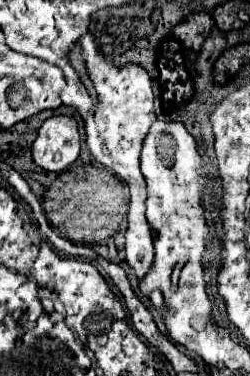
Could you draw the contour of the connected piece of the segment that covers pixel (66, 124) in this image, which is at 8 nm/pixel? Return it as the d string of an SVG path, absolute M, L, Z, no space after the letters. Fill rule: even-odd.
M49 117L31 145L33 161L43 171L65 171L81 153L81 137L73 117Z

